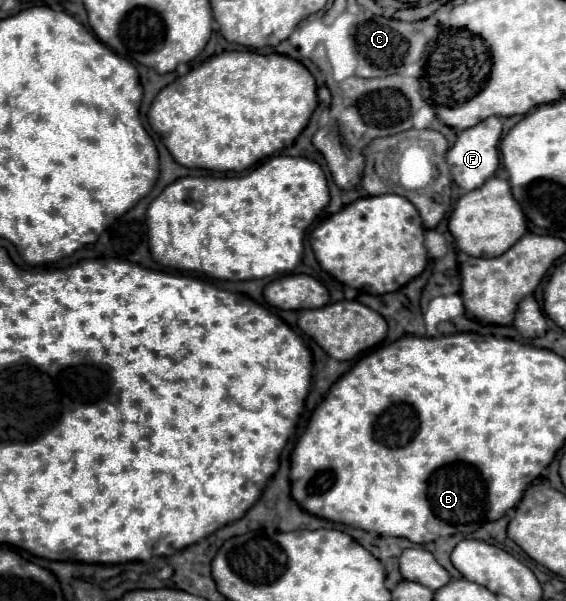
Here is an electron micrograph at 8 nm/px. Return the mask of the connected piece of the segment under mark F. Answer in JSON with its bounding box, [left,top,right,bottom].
[446,116,502,190]

